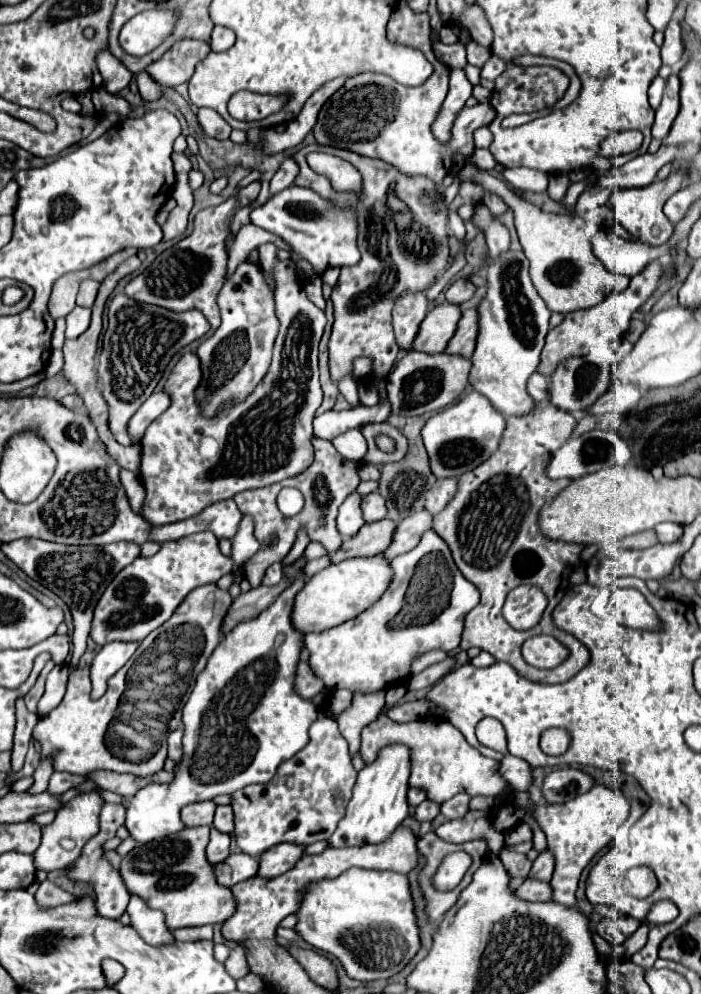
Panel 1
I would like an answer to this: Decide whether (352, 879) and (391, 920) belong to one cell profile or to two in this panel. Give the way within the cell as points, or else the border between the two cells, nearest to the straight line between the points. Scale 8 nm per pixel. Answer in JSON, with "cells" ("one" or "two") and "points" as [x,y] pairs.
{"cells":"one","points":[[388,918]]}

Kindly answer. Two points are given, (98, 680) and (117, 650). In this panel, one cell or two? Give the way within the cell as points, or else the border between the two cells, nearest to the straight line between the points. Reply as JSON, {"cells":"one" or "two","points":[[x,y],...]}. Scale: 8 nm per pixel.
{"cells":"one","points":[[100,665]]}

